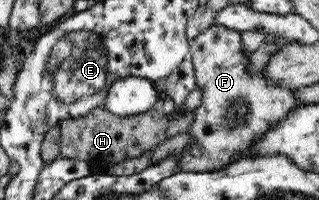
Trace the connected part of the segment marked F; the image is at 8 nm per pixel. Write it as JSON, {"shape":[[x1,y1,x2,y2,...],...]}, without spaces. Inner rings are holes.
{"shape":[[215,24,191,39,191,59,197,87,203,90,201,107,188,131,197,138,193,147,179,154,182,172,207,173,231,163,237,150,244,150,262,134,267,126,281,121,296,105,296,90,270,87,262,73,250,75,246,71,247,55,241,45,240,32]]}

